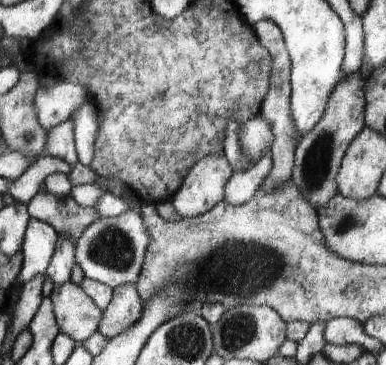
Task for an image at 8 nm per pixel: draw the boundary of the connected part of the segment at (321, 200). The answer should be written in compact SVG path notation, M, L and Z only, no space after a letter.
M358 73L347 79L340 76L329 97L323 117L315 123L309 133L300 138L295 148L291 179L303 199L307 199L317 211L319 207L325 207L338 193L338 183L335 183L335 179L341 169L342 159L350 144L366 128L363 115L366 106L365 87L364 77Z

